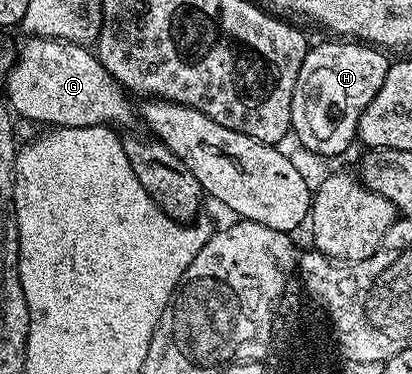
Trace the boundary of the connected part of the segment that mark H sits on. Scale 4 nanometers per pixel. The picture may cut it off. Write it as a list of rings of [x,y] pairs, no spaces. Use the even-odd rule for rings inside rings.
[[[328,40],[321,46],[313,45],[302,60],[302,68],[298,68],[298,80],[294,84],[292,97],[292,129],[291,133],[312,154],[321,154],[324,158],[332,158],[340,154],[351,142],[357,141],[356,129],[362,112],[366,112],[366,104],[378,96],[378,88],[382,88],[382,80],[386,80],[386,72],[390,58],[385,51],[355,40]]]

